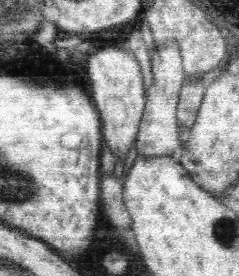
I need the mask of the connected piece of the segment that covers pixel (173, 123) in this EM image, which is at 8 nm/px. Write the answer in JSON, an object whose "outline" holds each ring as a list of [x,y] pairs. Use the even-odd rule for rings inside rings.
{"outline":[[[167,41],[162,45],[149,44],[149,57],[153,71],[153,84],[146,90],[145,110],[135,144],[138,155],[142,158],[172,156],[177,148],[183,146],[177,119],[177,107],[185,81],[181,49],[173,41]]]}

